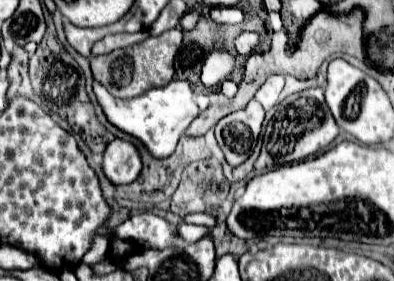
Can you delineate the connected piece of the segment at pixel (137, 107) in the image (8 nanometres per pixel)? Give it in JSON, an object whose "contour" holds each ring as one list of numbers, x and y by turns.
{"contour":[[93,81,93,93,97,95,97,101,107,121,115,125,117,129,125,131,127,135,139,139,147,147,147,151,157,159,163,159,175,151,179,137,187,131,191,121,199,115,195,95,187,81,171,81,165,87,149,89,143,95,133,99,117,99,105,87,101,87,99,81]]}

